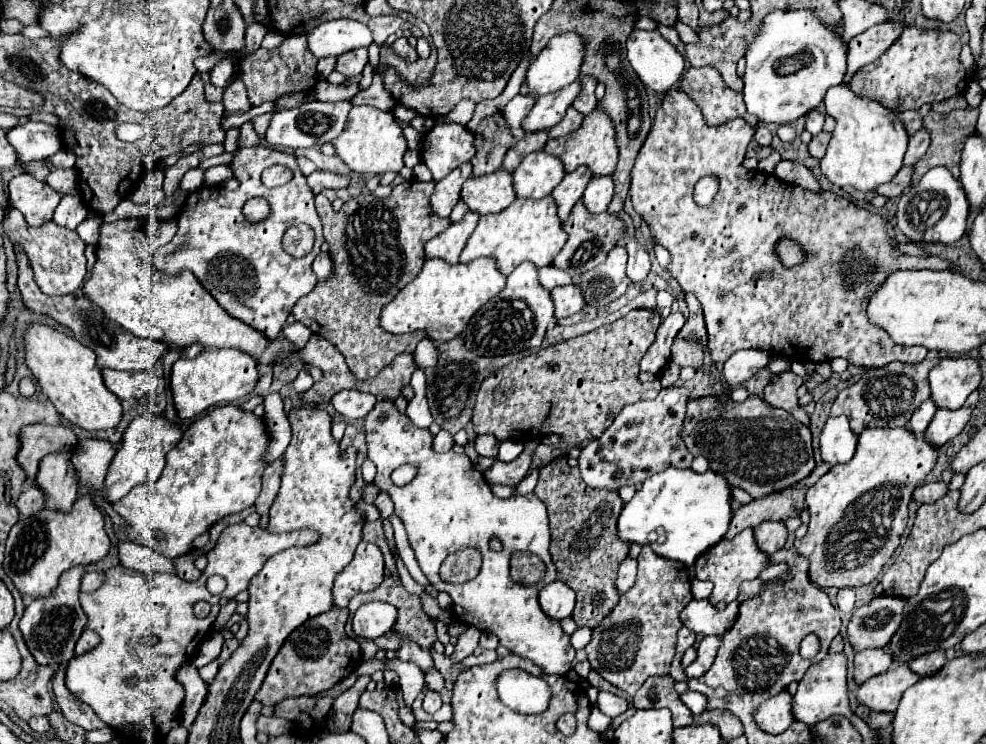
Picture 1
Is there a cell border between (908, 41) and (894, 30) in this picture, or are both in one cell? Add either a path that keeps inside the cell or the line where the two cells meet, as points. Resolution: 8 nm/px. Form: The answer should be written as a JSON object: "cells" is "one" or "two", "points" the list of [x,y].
{"cells":"two","points":[[858,71],[860,67],[879,59],[880,55],[883,55],[885,50],[888,50],[890,45],[893,45],[893,42],[902,35],[905,26]]}

